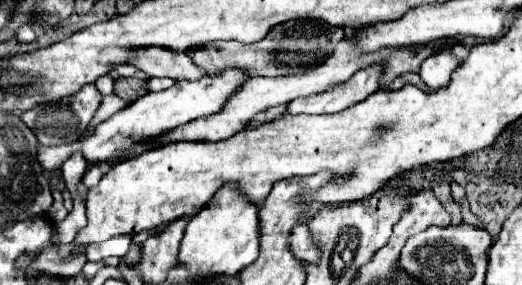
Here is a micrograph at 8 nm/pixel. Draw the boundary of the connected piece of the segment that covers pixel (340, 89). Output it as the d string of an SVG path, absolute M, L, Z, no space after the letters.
M372 65L368 69L362 69L356 73L350 81L332 87L326 93L318 93L308 99L296 99L288 103L286 113L288 115L300 115L300 113L334 113L340 109L346 109L350 105L356 105L364 101L368 95L378 91L378 79L382 69L378 65Z

